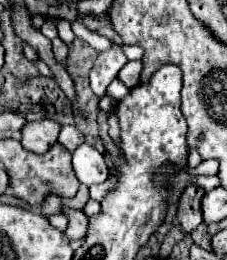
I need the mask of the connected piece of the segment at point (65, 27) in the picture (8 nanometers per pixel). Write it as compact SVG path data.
M46 16L46 21L55 20L57 23L58 35L67 45L74 41L75 34L72 31L71 23L65 19L54 19L53 17Z

